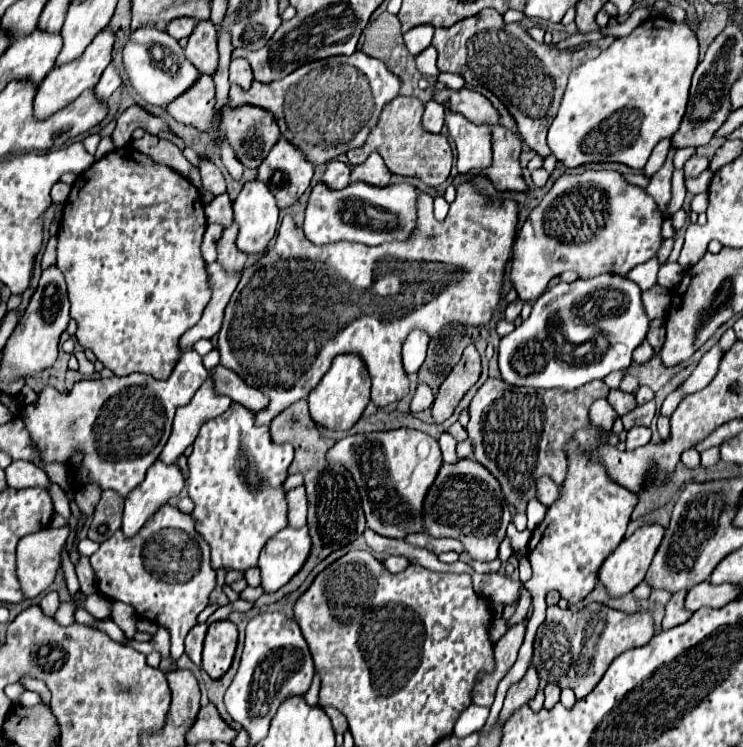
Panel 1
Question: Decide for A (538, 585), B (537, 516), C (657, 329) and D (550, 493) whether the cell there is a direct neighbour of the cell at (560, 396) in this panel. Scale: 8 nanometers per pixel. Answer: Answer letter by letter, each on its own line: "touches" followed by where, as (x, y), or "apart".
A: touches (575, 434)
B: touches (529, 501)
C: apart
D: touches (547, 477)

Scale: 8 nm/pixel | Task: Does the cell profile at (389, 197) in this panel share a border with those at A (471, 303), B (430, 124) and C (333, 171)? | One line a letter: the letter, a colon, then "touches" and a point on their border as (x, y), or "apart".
A: touches (366, 243)
B: apart
C: touches (333, 188)

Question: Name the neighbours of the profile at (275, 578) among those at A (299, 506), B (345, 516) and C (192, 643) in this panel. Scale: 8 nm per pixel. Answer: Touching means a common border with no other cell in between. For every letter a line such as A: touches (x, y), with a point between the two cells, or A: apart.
A: touches (296, 527)
B: touches (304, 561)
C: apart

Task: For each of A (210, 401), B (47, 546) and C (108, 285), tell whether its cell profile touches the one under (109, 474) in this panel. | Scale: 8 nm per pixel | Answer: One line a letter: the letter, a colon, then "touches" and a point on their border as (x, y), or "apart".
A: touches (174, 415)
B: apart
C: touches (149, 374)

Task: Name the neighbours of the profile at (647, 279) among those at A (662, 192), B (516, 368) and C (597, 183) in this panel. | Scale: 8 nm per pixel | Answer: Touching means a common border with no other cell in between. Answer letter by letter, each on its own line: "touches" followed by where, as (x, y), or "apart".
A: apart
B: touches (635, 283)
C: touches (640, 263)

